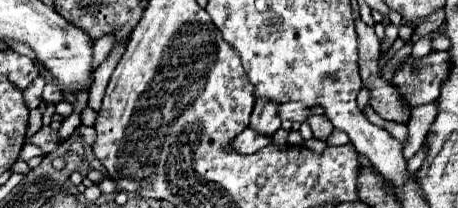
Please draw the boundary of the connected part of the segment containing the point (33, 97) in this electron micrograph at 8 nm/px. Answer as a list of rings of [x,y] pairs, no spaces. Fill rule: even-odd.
[[[38,76],[26,90],[24,90],[24,94],[26,94],[26,106],[32,110],[32,108],[38,108],[38,104],[42,102],[42,90],[44,90],[44,86],[46,86],[46,80],[44,80],[44,76]]]

